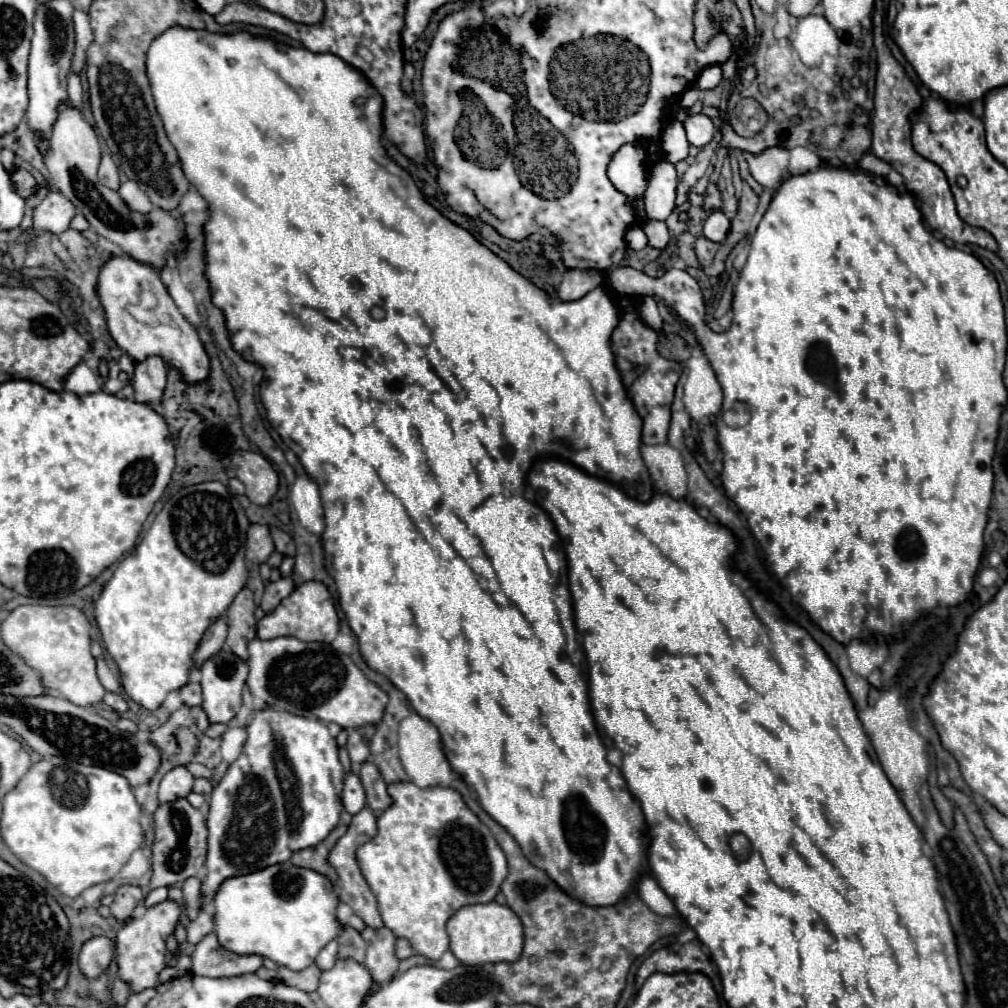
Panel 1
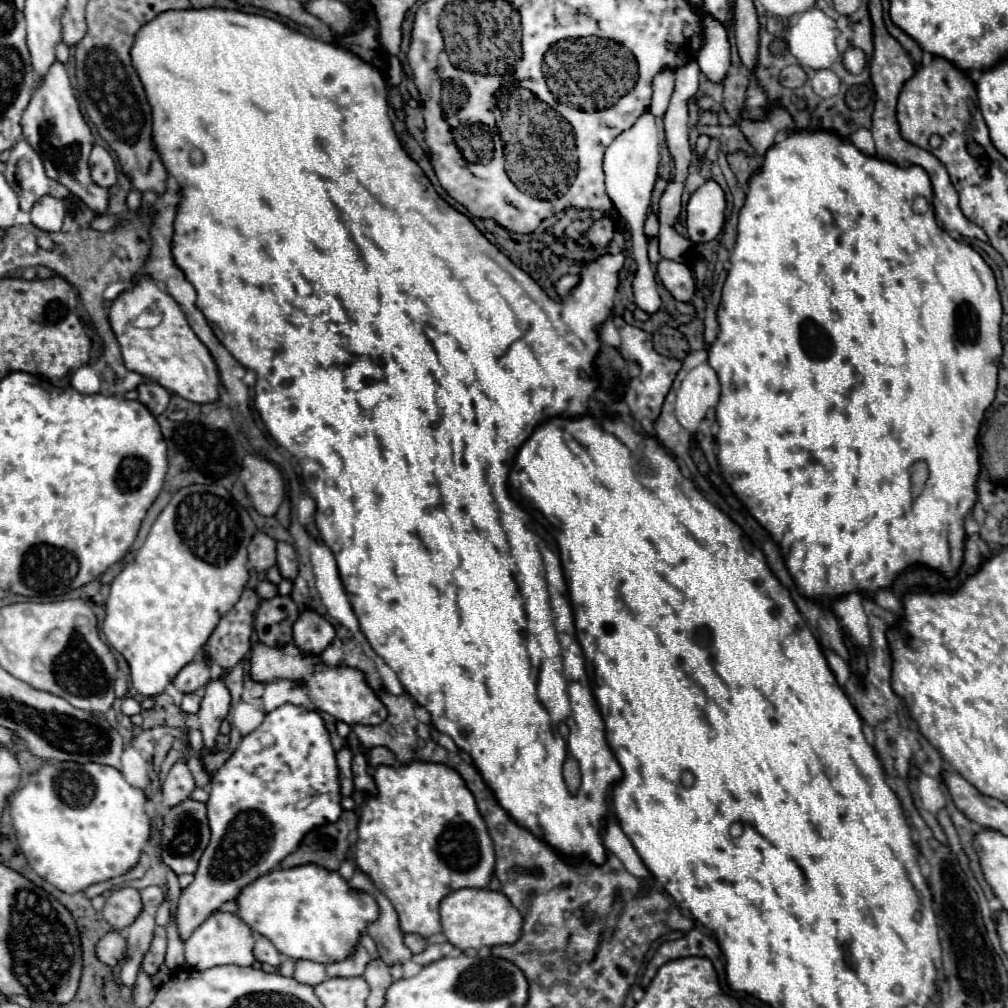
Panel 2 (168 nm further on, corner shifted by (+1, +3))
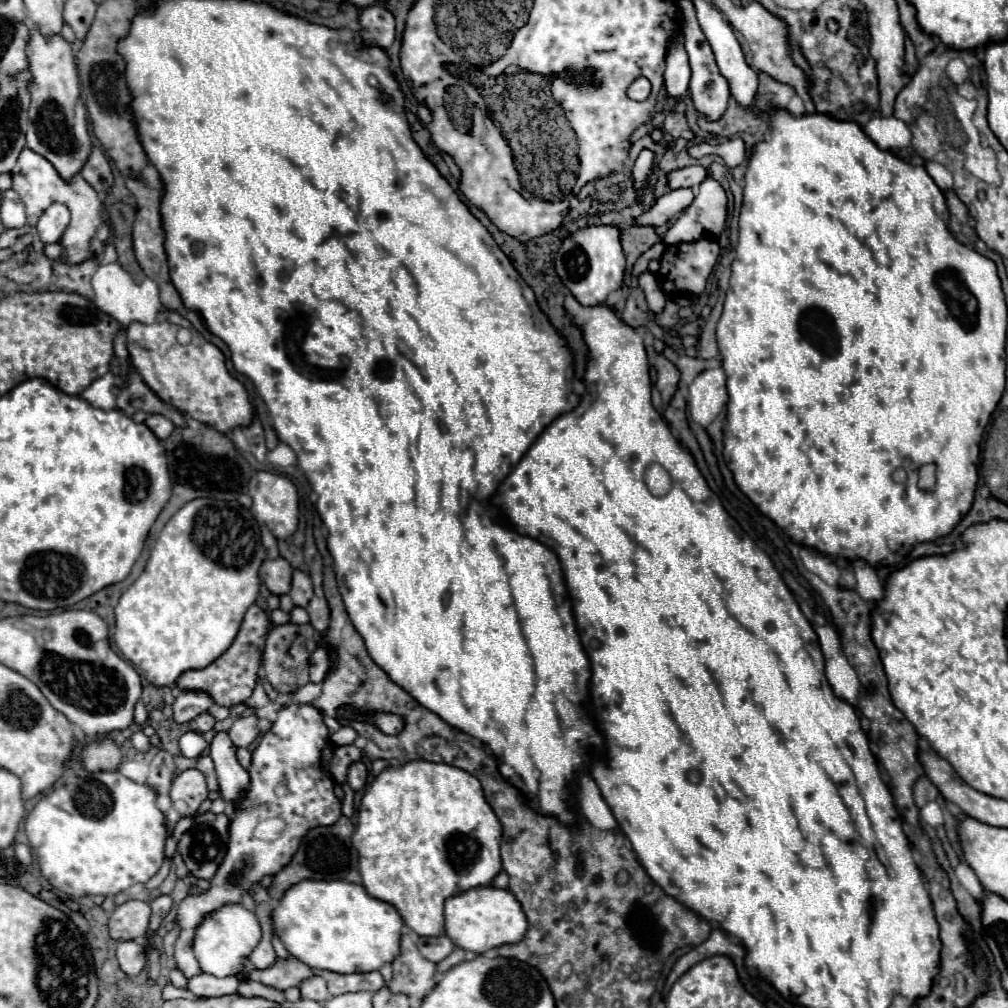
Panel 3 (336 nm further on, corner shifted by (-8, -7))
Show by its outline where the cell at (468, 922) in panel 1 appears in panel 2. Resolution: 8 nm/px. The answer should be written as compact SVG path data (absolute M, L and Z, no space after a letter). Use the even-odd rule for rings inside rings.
M459 889L441 901L441 925L447 941L461 951L467 951L517 943L521 937L523 917L503 893L489 889Z

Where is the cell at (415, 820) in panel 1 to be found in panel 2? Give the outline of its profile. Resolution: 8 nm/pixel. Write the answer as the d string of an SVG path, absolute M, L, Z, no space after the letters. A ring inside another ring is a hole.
M409 763L401 767L379 765L373 773L377 797L367 799L367 807L359 815L355 863L381 887L399 915L403 933L417 933L423 939L441 933L439 903L451 891L473 887L485 889L495 871L495 851L485 821L481 819L471 791L465 787L457 771L439 763Z

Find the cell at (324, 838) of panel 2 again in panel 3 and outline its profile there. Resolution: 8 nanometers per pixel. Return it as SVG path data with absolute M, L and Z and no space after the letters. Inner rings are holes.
M340 817L334 825L330 827L314 827L310 829L296 855L292 857L292 863L288 863L282 871L278 871L274 877L272 877L272 887L268 891L268 895L274 899L274 901L280 901L284 891L290 889L292 885L296 885L298 881L304 881L304 879L344 879L348 875L348 871L356 865L358 867L358 853L354 851L350 839L352 839L352 833L354 833L354 825L348 817Z

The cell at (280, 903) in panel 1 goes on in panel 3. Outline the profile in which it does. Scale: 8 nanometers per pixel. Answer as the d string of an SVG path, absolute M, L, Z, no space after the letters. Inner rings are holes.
M300 881L292 885L272 913L274 931L284 941L288 953L298 957L312 969L328 969L334 973L370 973L378 971L384 963L392 963L400 955L402 917L394 905L374 899L362 885L348 881Z

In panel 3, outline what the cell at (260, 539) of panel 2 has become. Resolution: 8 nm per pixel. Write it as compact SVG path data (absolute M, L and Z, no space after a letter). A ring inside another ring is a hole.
M278 557L278 559L266 559L260 567L260 577L274 595L286 595L290 591L292 583L292 565Z

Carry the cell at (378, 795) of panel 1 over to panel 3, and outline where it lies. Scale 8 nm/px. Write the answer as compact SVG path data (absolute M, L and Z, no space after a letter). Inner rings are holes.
M356 761L348 767L348 785L352 789L362 789L366 785L366 765L362 761Z

